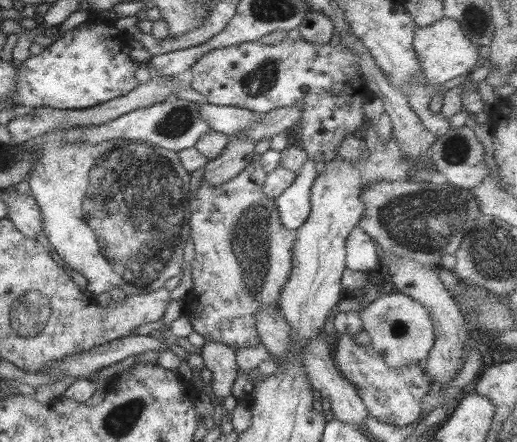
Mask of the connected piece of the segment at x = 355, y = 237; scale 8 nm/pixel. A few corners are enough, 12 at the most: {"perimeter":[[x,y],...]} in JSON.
{"perimeter":[[360,226],[345,241],[346,268],[381,265],[376,242]]}

